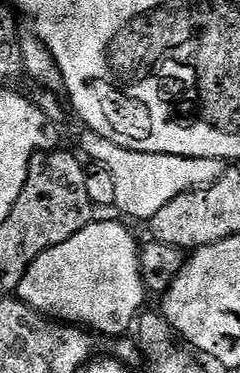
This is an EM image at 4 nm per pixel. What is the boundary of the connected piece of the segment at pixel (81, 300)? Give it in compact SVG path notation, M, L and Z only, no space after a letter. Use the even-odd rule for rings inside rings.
M91 220L83 230L76 232L76 236L72 236L68 240L64 240L64 244L56 244L56 248L46 250L41 254L35 262L26 270L24 280L20 280L16 291L17 297L25 302L27 306L37 310L38 313L46 315L47 318L53 318L60 322L73 324L85 328L87 331L98 334L114 334L113 336L122 336L127 333L126 330L137 323L140 315L143 313L146 298L148 299L148 291L146 289L146 281L142 279L142 256L140 253L139 239L134 239L134 234L125 226L127 223L122 222L98 222L99 220Z

